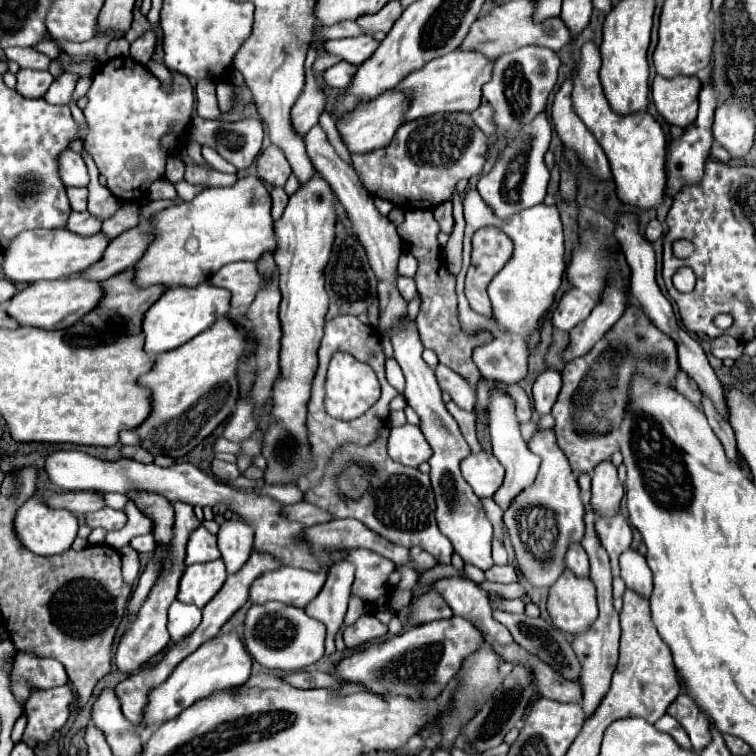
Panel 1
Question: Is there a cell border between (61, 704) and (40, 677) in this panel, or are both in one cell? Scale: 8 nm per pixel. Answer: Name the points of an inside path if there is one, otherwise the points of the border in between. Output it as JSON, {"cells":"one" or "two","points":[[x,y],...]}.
{"cells":"two","points":[[24,700],[28,697],[28,695],[30,695],[30,691],[32,691],[32,689],[40,688],[43,690],[48,690],[68,683]]}

